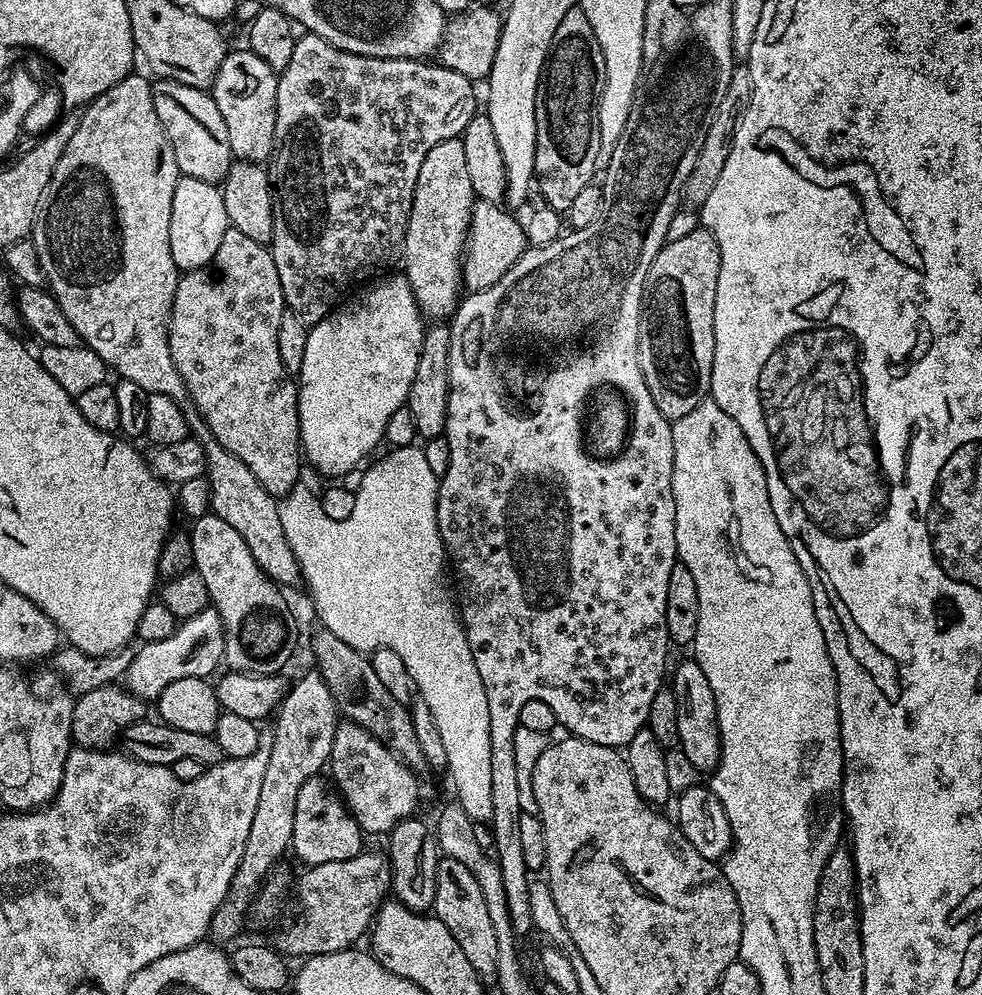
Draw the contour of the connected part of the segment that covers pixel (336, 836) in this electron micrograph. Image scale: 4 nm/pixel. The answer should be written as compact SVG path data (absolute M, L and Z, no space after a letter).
M322 776L310 777L298 790L293 831L291 851L307 867L322 865L323 862L346 861L364 850L364 833L356 820L348 814L335 787Z

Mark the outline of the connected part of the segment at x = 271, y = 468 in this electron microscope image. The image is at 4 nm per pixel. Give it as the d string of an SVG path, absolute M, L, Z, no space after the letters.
M231 226L222 234L222 246L218 246L218 254L204 268L195 268L192 272L181 275L174 302L172 303L172 317L168 323L168 337L170 338L170 354L174 358L174 366L178 366L178 374L182 374L182 382L188 391L191 407L199 412L206 426L212 431L212 436L230 454L234 454L246 466L250 466L250 474L262 482L262 486L271 496L277 498L285 496L294 486L301 483L300 460L302 464L302 449L300 447L300 419L298 418L298 384L282 366L282 358L278 354L278 322L282 322L282 314L286 311L282 282L278 282L278 266L274 266L271 251L265 245L254 242L246 234L234 230Z

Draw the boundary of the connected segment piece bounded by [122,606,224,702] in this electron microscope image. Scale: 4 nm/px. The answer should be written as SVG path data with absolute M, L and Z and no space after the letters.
M209 606L202 614L194 618L181 620L176 625L176 632L162 642L141 643L140 649L133 651L133 660L122 680L129 692L133 692L145 702L159 700L162 690L178 678L211 677L216 667L221 667L224 658L224 623L215 608Z

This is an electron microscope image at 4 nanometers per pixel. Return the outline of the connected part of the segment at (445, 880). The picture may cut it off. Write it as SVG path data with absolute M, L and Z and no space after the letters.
M444 856L438 862L431 911L436 919L442 922L442 926L446 926L450 934L454 934L454 942L462 946L462 954L466 954L470 966L474 966L477 974L482 978L495 977L498 966L498 939L494 934L493 920L486 908L486 899L482 896L482 887L478 886L474 874L454 857Z

